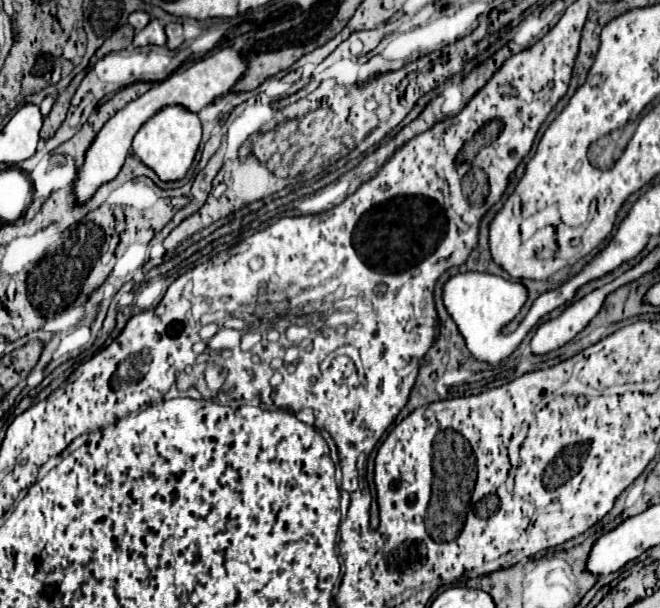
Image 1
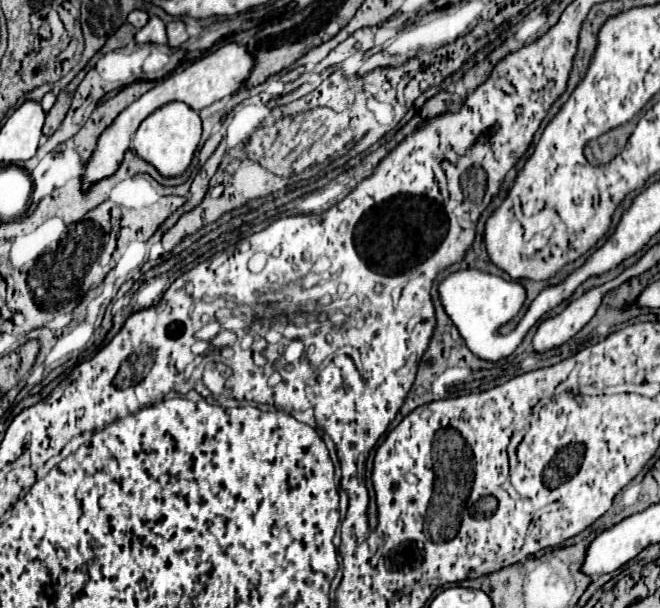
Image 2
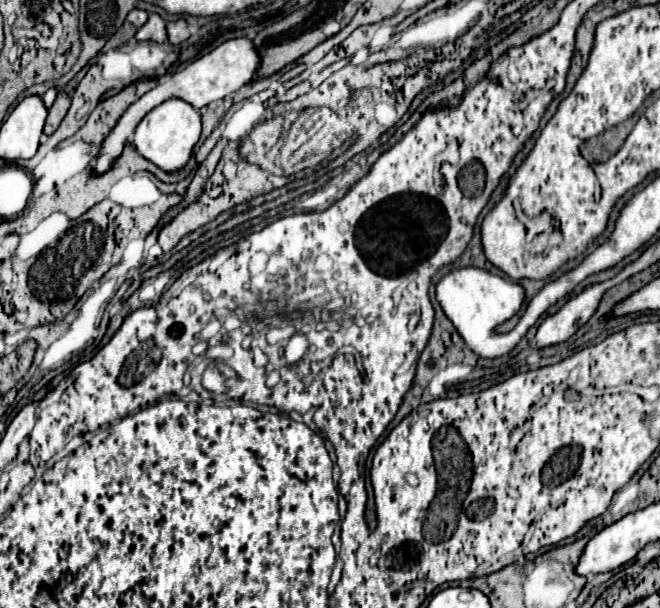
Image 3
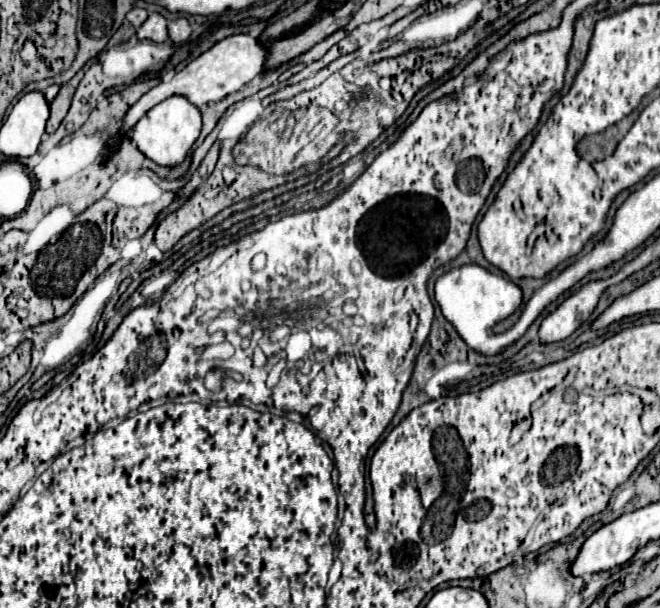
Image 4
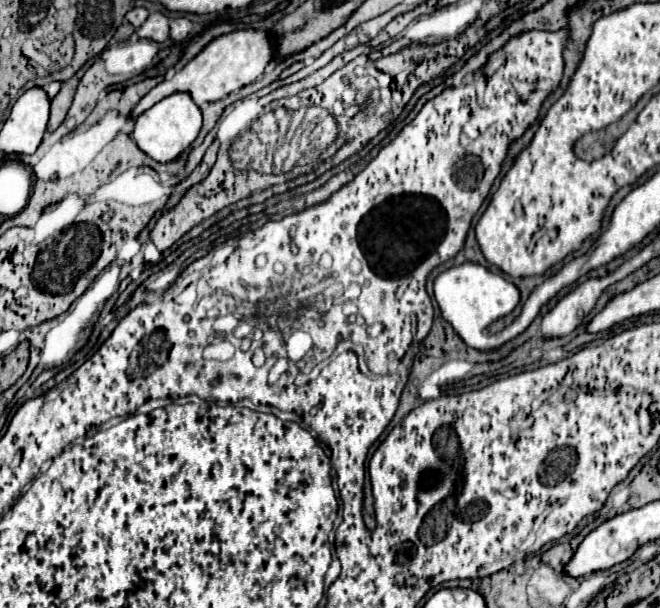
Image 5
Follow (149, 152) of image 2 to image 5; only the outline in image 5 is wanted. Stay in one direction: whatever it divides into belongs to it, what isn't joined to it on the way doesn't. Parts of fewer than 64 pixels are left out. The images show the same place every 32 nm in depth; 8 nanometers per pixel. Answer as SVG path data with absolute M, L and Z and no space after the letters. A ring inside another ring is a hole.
M174 92L172 96L166 96L164 100L160 100L158 104L154 104L152 108L144 110L138 116L130 136L138 144L138 148L156 162L170 162L178 158L178 154L184 152L194 142L200 128L202 128L202 112L196 106L196 102L190 98L188 92Z

